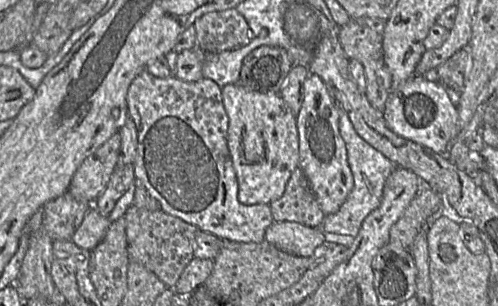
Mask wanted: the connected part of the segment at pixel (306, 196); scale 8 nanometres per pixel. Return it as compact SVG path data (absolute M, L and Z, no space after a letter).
M300 167L292 172L283 195L269 206L274 222L291 221L320 228L325 217Z

